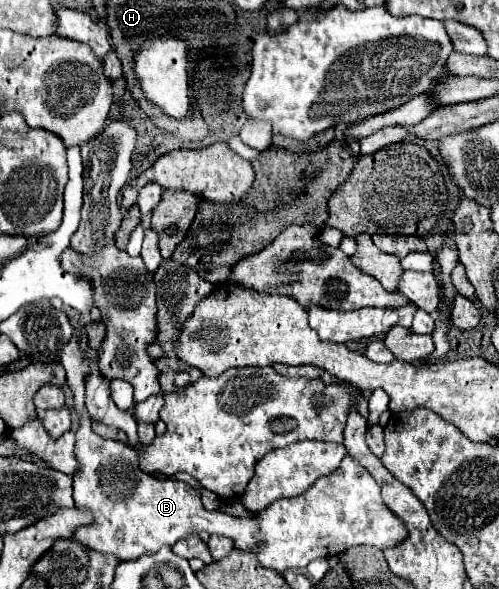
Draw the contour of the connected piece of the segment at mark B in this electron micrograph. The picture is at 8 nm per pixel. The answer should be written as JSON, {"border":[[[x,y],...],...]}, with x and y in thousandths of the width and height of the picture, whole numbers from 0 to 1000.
{"border":[[[136,525],[136,542],[140,542],[140,552],[148,555],[148,565],[144,565],[140,579],[128,586],[120,613],[132,626],[136,657],[148,671],[148,694],[160,705],[160,725],[152,732],[152,762],[148,766],[152,766],[152,776],[164,793],[148,806],[148,851],[156,861],[172,861],[188,871],[188,888],[176,895],[160,895],[148,908],[152,919],[160,919],[168,929],[188,932],[208,942],[232,942],[244,952],[265,952],[265,949],[277,949],[281,942],[313,939],[329,925],[349,925],[353,915],[369,915],[369,908],[377,908],[377,905],[413,902],[421,908],[437,905],[437,908],[465,915],[469,929],[481,935],[513,935],[517,952],[529,963],[549,966],[549,969],[573,969],[573,966],[609,966],[625,949],[637,949],[637,946],[657,949],[657,946],[681,942],[693,932],[713,929],[713,925],[741,925],[741,929],[754,929],[766,935],[766,932],[802,925],[818,912],[818,898],[814,898],[810,885],[794,871],[786,871],[778,861],[770,861],[770,851],[762,844],[762,823],[701,772],[693,772],[685,779],[681,793],[665,806],[637,813],[613,837],[593,840],[593,844],[561,844],[545,857],[537,857],[529,868],[517,868],[509,878],[469,878],[445,864],[417,868],[417,864],[409,864],[409,857],[401,851],[401,834],[381,827],[377,820],[365,820],[353,813],[325,817],[325,813],[313,813],[309,806],[289,806],[273,793],[273,769],[257,756],[248,756],[240,749],[208,745],[184,732],[184,711],[168,688],[168,674],[172,674],[168,650],[172,650],[180,623],[168,610],[168,596],[160,593],[164,535],[148,525]]]}

